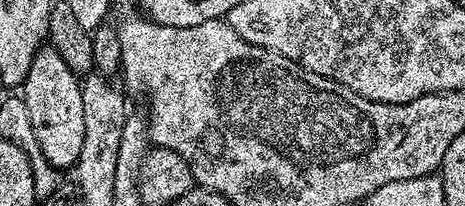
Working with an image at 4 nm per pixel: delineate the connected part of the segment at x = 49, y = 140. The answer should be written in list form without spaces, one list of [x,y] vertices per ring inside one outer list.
[[[43,47],[35,59],[31,59],[31,71],[27,71],[23,96],[43,155],[47,155],[47,161],[57,169],[72,170],[79,159],[79,151],[83,151],[83,95],[78,74],[63,63],[59,51]]]

